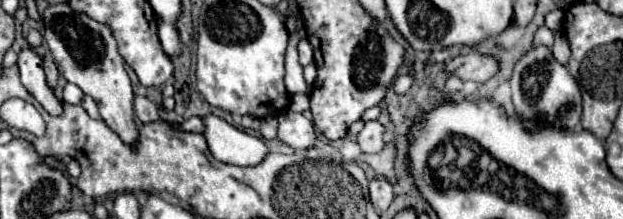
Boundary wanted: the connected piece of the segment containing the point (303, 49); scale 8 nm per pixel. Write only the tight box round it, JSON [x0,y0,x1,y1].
[298,37,312,67]

